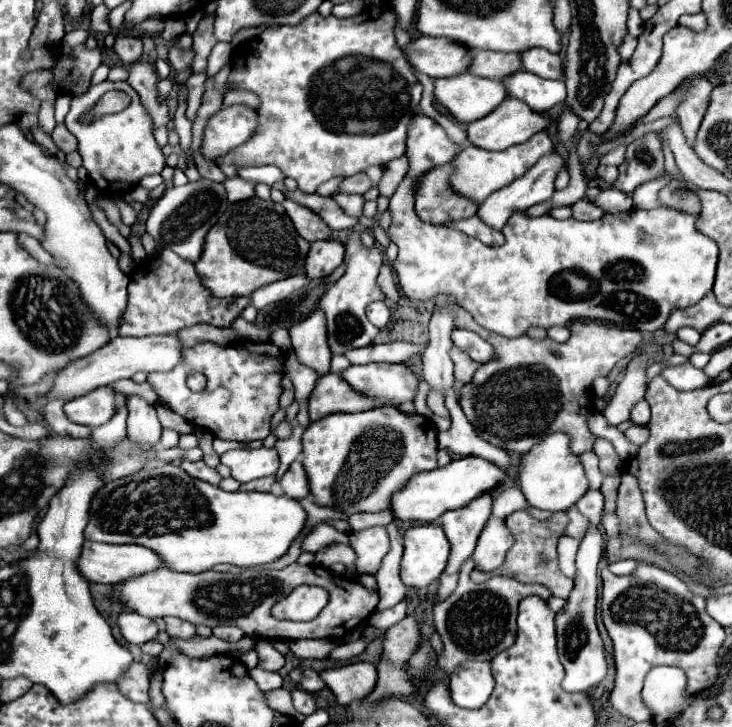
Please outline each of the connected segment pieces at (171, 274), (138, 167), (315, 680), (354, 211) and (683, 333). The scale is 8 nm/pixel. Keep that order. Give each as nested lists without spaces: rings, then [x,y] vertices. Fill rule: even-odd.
[[[162,249],[154,257],[146,257],[136,265],[128,285],[128,305],[118,323],[118,335],[144,337],[160,333],[176,333],[182,327],[196,323],[210,323],[216,327],[228,327],[250,303],[250,297],[218,299],[208,295],[200,277],[194,271],[194,263],[180,259],[174,251]]]
[[[102,81],[98,85],[90,85],[90,89],[82,97],[72,99],[72,105],[70,105],[70,111],[68,111],[64,123],[66,123],[68,131],[78,139],[78,153],[82,155],[82,161],[84,161],[82,165],[86,167],[94,185],[106,197],[124,195],[144,175],[160,173],[166,165],[164,155],[158,149],[158,143],[154,141],[154,135],[152,135],[152,119],[148,119],[144,107],[140,103],[140,97],[136,95],[136,91],[132,91],[132,87],[126,81],[118,81],[118,83]],[[110,89],[120,89],[120,91],[128,93],[130,105],[116,115],[104,115],[100,119],[94,119],[92,123],[82,123],[80,117],[84,115],[84,111],[88,111]]]
[[[306,669],[306,671],[302,673],[302,679],[300,679],[298,685],[300,685],[304,691],[316,693],[316,691],[320,691],[320,689],[324,687],[324,681],[320,679],[320,675],[318,675],[314,669]]]
[[[336,191],[332,193],[332,199],[352,217],[360,217],[362,215],[362,205],[364,205],[364,197],[356,195],[356,193],[342,193]]]
[[[682,327],[682,329],[678,329],[676,337],[678,337],[678,339],[682,339],[684,343],[688,343],[688,345],[696,345],[696,343],[698,343],[698,339],[700,339],[700,333],[698,333],[696,329]]]

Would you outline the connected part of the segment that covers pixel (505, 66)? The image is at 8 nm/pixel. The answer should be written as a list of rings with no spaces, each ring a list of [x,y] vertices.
[[[474,51],[468,71],[478,77],[502,79],[520,71],[518,53],[500,53],[500,51]]]

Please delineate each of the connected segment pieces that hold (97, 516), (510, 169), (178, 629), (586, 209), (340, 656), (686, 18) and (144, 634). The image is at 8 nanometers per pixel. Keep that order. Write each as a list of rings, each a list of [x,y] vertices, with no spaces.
[[[164,465],[102,485],[92,497],[84,537],[112,545],[142,545],[156,551],[168,569],[202,573],[218,563],[252,567],[276,561],[288,551],[304,521],[302,505],[290,497],[228,493],[190,477],[178,465]]]
[[[540,131],[536,135],[532,135],[526,143],[520,143],[516,147],[510,147],[508,151],[484,151],[484,149],[476,149],[472,145],[468,145],[462,153],[458,153],[450,163],[452,163],[452,175],[450,175],[450,189],[452,193],[470,199],[474,203],[482,203],[492,191],[512,183],[514,179],[520,179],[520,175],[524,175],[524,171],[528,171],[530,167],[536,165],[536,161],[552,151],[554,143],[550,141],[550,137]]]
[[[166,617],[164,619],[168,625],[168,635],[170,637],[178,637],[178,639],[194,639],[196,637],[196,627],[188,621],[182,621],[178,617]]]
[[[582,197],[580,201],[576,201],[572,205],[572,217],[578,219],[578,221],[594,221],[594,219],[600,219],[604,215],[604,211],[594,205],[592,201],[588,201],[586,197]]]
[[[360,637],[360,639],[354,641],[354,643],[340,643],[336,649],[332,649],[330,659],[332,659],[332,661],[348,661],[348,659],[360,655],[364,649],[366,649],[366,639]]]
[[[698,13],[698,15],[682,15],[678,23],[680,25],[686,25],[686,27],[690,27],[694,31],[702,31],[706,27],[706,17],[704,17],[704,13]]]
[[[134,611],[122,613],[118,617],[118,625],[120,625],[122,637],[128,643],[136,643],[136,645],[144,645],[144,643],[156,639],[156,635],[158,635],[156,623],[150,617],[142,617]]]

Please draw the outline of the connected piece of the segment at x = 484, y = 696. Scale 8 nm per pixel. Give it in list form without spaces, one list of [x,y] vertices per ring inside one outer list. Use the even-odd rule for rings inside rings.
[[[464,661],[450,675],[452,701],[458,707],[478,709],[482,707],[494,689],[490,663],[486,661]]]

